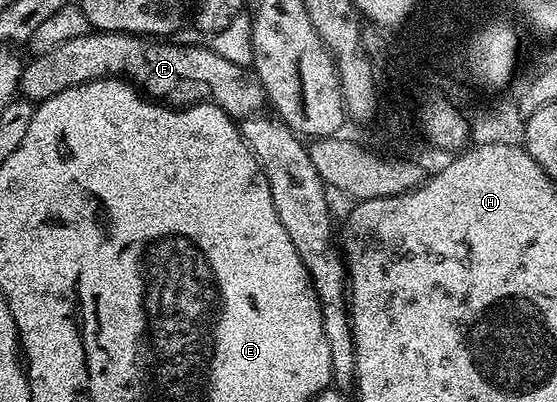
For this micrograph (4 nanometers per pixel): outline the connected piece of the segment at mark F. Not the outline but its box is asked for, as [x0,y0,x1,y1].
[19,32,266,120]

